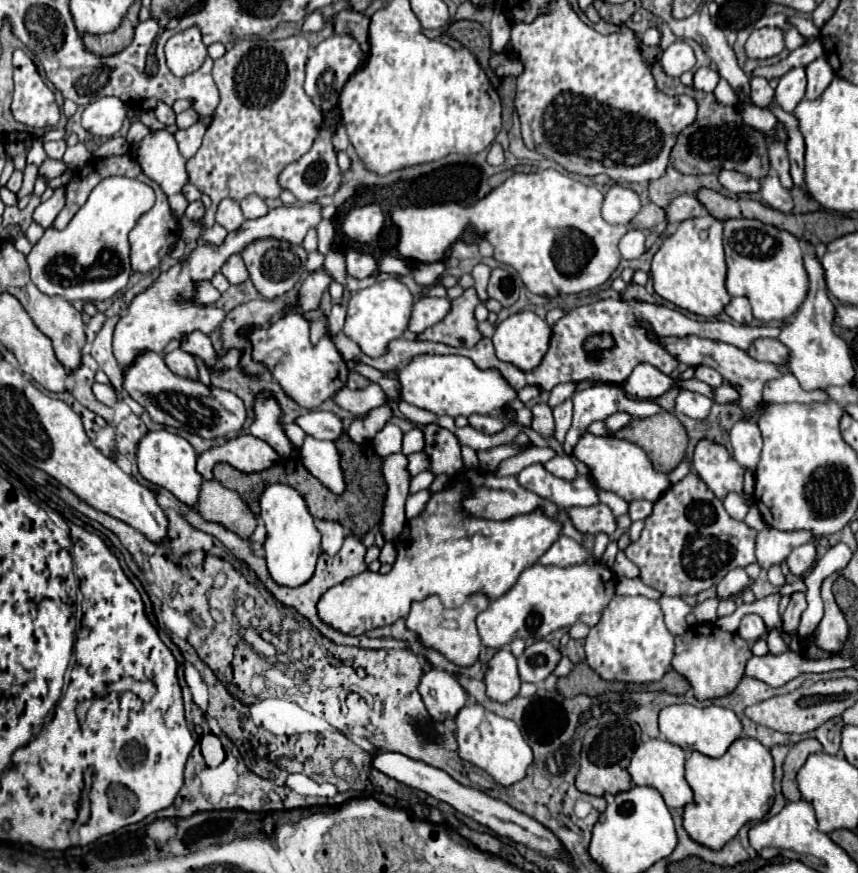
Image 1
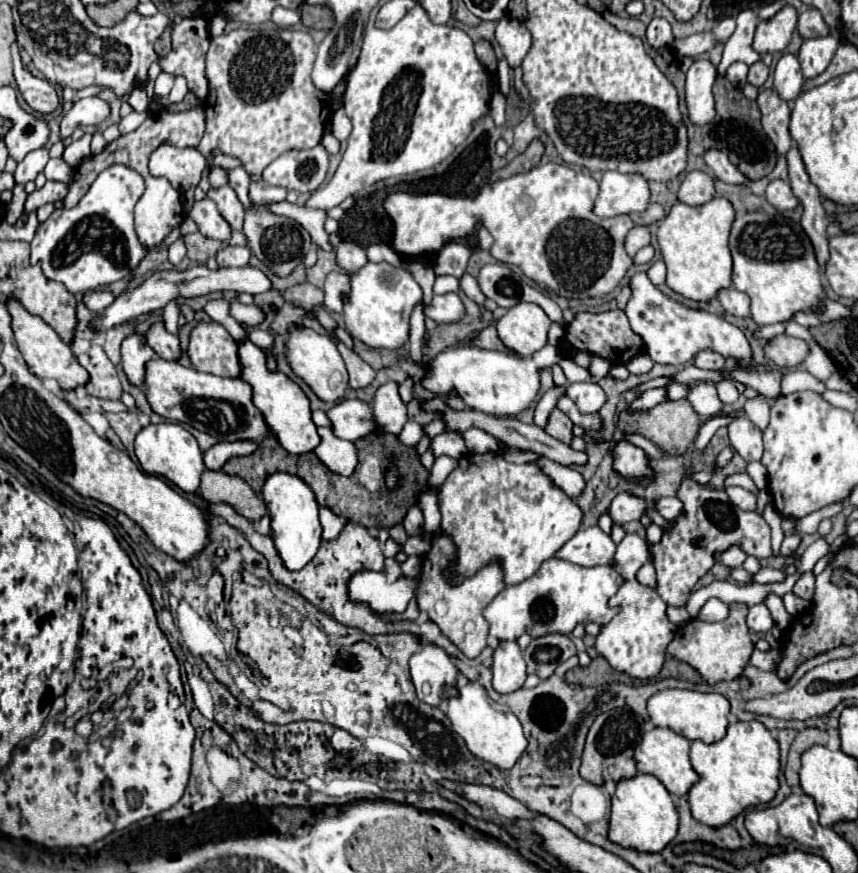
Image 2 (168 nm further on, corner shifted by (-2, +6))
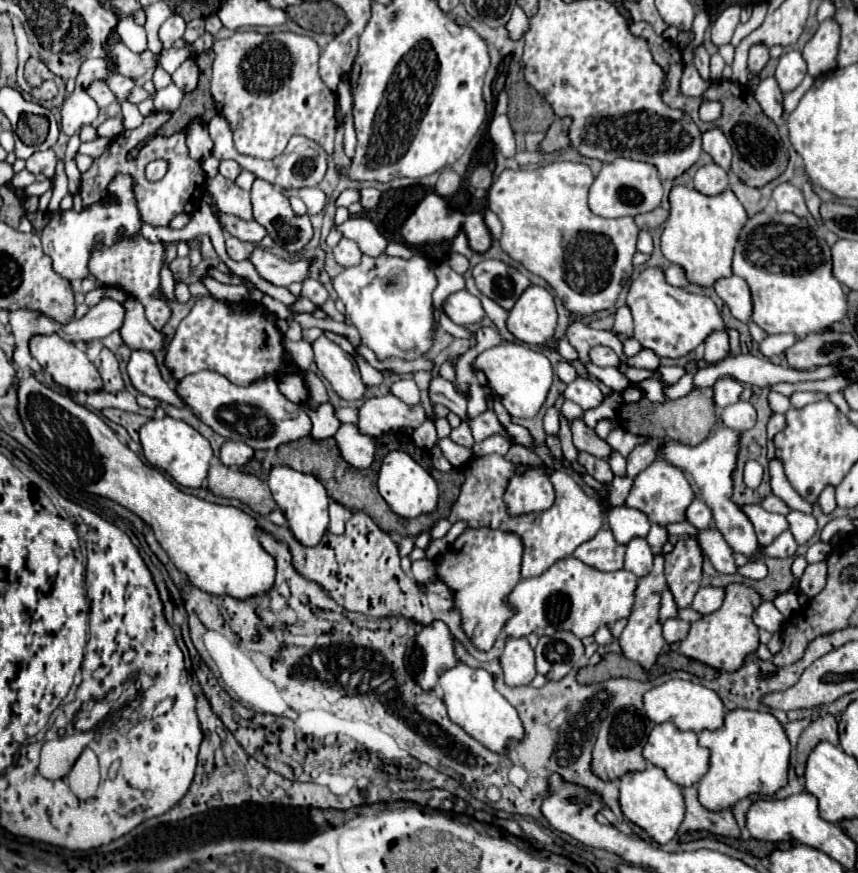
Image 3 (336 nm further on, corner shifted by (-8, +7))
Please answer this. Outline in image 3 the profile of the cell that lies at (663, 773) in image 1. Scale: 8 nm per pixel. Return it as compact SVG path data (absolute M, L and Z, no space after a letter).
M662 722L652 728L648 742L644 746L644 758L650 764L662 768L666 776L672 782L676 782L680 788L688 788L700 782L700 778L708 772L708 766L710 766L710 754L698 744L696 732L682 732L672 722Z

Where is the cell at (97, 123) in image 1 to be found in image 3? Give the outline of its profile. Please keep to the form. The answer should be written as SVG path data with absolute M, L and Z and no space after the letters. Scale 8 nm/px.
M74 90L60 106L60 126L66 136L80 134L82 126L88 126L98 116L98 104L88 96L86 90Z

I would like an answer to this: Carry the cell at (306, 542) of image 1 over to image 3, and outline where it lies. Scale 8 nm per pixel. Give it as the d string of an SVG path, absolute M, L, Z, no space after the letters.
M274 466L268 476L268 488L278 508L288 518L288 526L294 532L294 536L304 546L316 546L328 528L328 494L322 482L312 474L304 474L288 466Z

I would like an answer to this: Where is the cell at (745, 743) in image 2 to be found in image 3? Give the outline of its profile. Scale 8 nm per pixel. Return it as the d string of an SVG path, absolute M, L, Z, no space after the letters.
M736 708L726 712L724 724L718 730L702 730L698 734L698 744L710 750L710 770L698 784L698 798L700 804L708 810L724 810L732 808L738 800L750 794L764 794L772 796L776 790L786 786L788 782L788 766L790 766L790 742L782 728L782 724L770 712L746 710Z

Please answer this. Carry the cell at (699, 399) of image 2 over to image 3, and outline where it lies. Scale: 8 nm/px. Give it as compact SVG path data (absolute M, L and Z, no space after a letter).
M720 378L720 382L716 382L714 386L714 402L718 408L724 408L728 404L734 404L740 400L740 394L742 394L742 384L736 380L736 378Z

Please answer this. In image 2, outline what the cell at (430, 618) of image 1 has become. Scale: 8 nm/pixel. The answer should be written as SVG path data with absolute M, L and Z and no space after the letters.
M438 535L432 541L430 553L424 557L422 563L422 581L418 585L416 601L418 609L428 615L430 621L434 621L442 635L446 635L468 659L474 659L480 655L480 651L486 647L486 635L488 635L488 623L482 617L484 607L504 589L504 575L496 561L490 561L486 567L482 567L474 577L464 579L460 585L450 585L442 577L442 569L448 565L448 561L454 557L454 545L452 539L446 535Z

